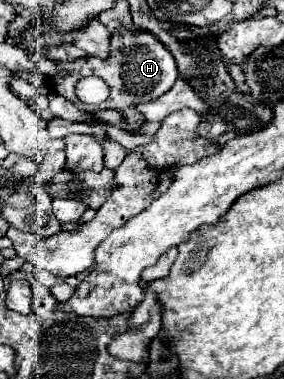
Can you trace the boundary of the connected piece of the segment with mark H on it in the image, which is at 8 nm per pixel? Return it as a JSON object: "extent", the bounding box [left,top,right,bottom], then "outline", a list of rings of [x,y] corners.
{"extent":[53,30,179,134],"outline":[[[121,30],[121,34],[115,34],[111,40],[111,56],[107,60],[101,58],[83,58],[83,60],[73,60],[73,62],[65,62],[59,64],[61,68],[69,70],[71,74],[67,78],[53,78],[53,90],[61,96],[65,96],[67,100],[79,104],[79,98],[75,96],[75,84],[81,78],[87,76],[97,76],[101,80],[105,80],[111,88],[111,94],[107,98],[107,102],[99,104],[99,110],[117,110],[121,112],[121,116],[125,118],[125,126],[123,130],[131,132],[131,134],[141,134],[141,126],[145,124],[145,120],[141,118],[137,104],[141,102],[151,102],[153,98],[159,98],[159,94],[165,94],[167,90],[173,88],[175,80],[179,78],[175,60],[171,58],[171,52],[167,48],[161,46],[161,42],[147,32],[141,30]]]}

